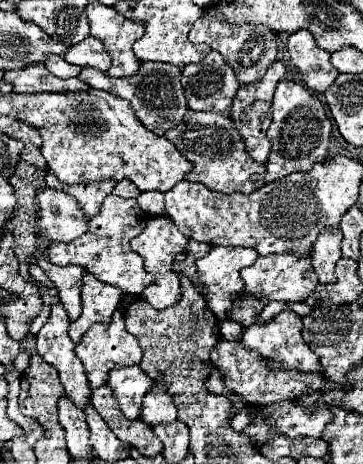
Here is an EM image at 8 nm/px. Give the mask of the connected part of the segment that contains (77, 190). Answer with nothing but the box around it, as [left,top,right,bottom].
[45,172,115,218]

